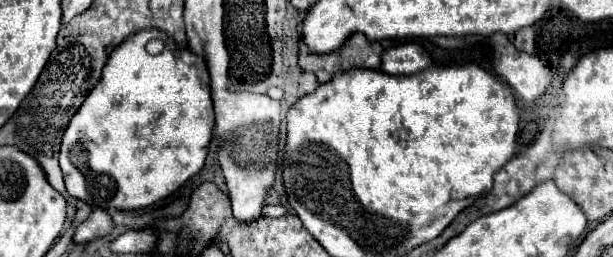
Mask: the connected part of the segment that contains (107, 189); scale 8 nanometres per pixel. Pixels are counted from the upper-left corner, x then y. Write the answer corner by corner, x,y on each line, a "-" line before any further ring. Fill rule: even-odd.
151,29
127,37
127,41
111,53
113,57
109,57
99,85
87,95
87,101
83,101
83,107
79,107
79,113
71,119
61,141
59,163
71,197
107,211
113,207
117,211
131,211
169,197
201,171
215,123
209,73
201,57
173,45
175,41
165,37
165,33
-
151,39
163,39
167,47
159,55
149,55
145,45

